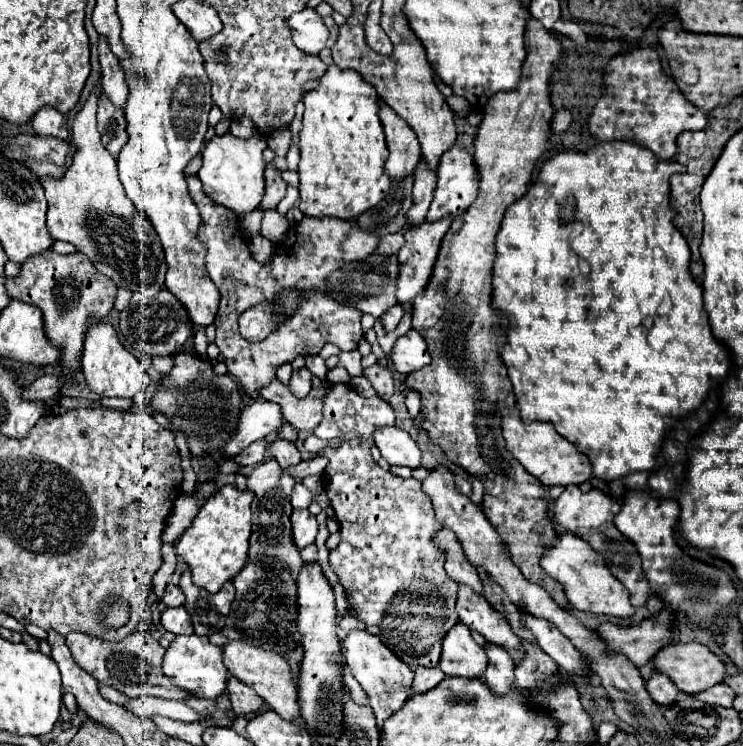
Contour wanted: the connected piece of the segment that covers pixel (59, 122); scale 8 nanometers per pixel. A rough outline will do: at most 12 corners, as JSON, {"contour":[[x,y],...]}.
{"contour":[[53,107],[35,113],[33,129],[45,137],[69,137],[63,115]]}

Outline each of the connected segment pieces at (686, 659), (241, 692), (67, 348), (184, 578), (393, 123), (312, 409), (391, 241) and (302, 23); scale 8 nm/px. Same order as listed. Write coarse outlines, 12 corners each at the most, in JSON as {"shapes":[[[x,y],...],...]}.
{"shapes":[[[699,643],[667,645],[653,667],[689,695],[725,677]],[[235,677],[227,691],[237,715],[267,709],[267,703]],[[35,255],[7,279],[43,311],[75,373],[85,331],[113,309],[117,287],[83,257]],[[185,571],[179,583],[197,635],[223,629],[235,587],[211,595]],[[379,103],[387,149],[385,171],[403,179],[421,159],[417,135]],[[273,379],[261,399],[277,403],[297,431],[321,423],[327,389],[321,385],[305,399]],[[401,233],[385,235],[377,255],[397,255],[405,239]],[[315,9],[293,13],[293,45],[319,55],[329,31]]]}

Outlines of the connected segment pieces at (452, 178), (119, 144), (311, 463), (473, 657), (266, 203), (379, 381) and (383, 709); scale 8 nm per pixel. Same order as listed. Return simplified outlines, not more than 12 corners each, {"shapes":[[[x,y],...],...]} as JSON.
{"shapes":[[[455,145],[439,161],[427,213],[463,215],[479,183],[471,153]],[[101,95],[97,131],[115,157],[127,143],[123,109]],[[313,457],[289,467],[287,473],[303,479],[307,475],[321,475],[329,459]],[[457,623],[443,639],[439,667],[449,677],[481,679],[487,653]],[[273,163],[265,167],[261,207],[275,207],[285,197],[287,183]],[[379,364],[362,374],[373,385],[377,397],[389,403],[393,375]],[[351,631],[347,667],[379,729],[413,695],[413,669],[375,635]]]}

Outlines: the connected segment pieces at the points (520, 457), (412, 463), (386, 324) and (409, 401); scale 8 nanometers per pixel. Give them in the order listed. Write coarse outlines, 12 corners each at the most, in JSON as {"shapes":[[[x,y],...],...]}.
{"shapes":[[[501,421],[507,449],[545,487],[581,485],[589,459],[551,423]],[[379,427],[375,445],[389,465],[421,465],[421,451],[405,429]],[[391,307],[387,315],[381,315],[385,331],[393,331],[399,325],[403,307]],[[407,391],[405,405],[415,419],[419,415],[419,395]]]}

